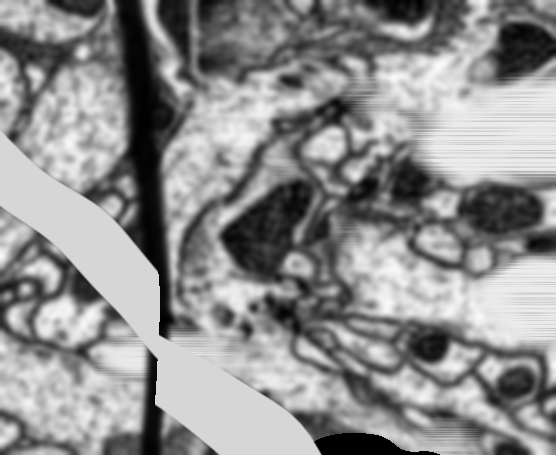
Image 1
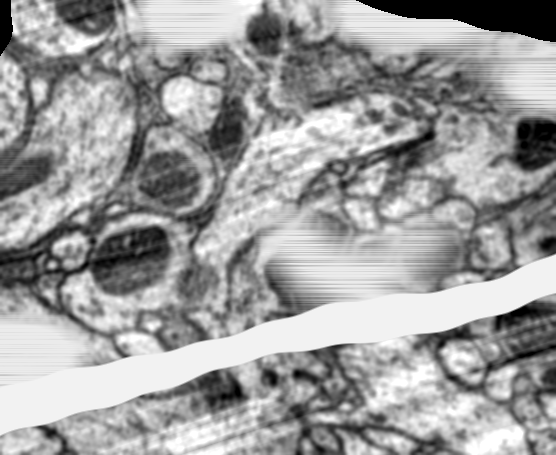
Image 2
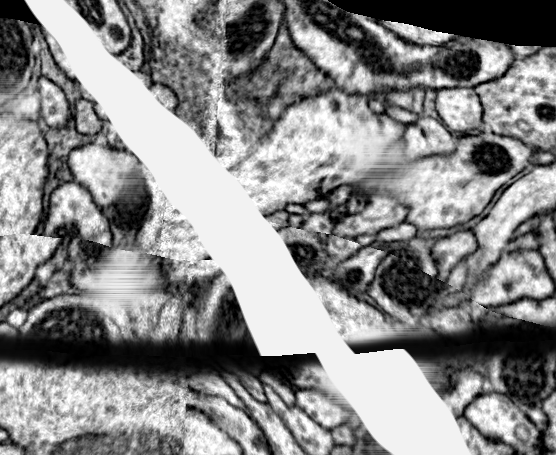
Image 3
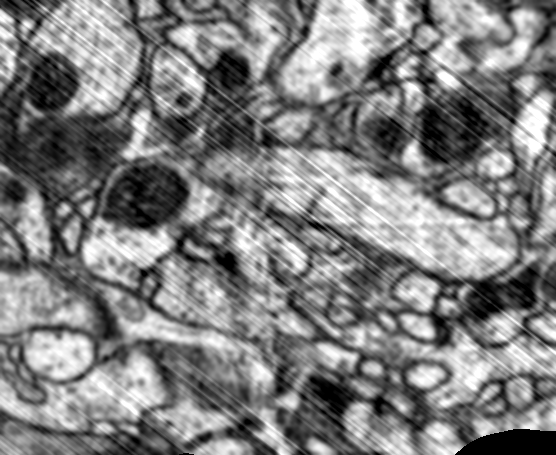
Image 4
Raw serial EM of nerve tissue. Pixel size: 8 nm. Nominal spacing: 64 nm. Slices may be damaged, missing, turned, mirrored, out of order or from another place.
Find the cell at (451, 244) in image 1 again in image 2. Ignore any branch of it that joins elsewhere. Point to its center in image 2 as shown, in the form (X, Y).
(461, 358)

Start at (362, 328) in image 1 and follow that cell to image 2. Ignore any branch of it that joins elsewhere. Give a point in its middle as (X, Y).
(402, 445)

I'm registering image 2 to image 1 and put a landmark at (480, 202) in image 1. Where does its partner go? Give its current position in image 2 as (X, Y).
(509, 320)

